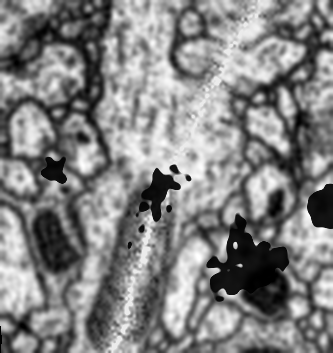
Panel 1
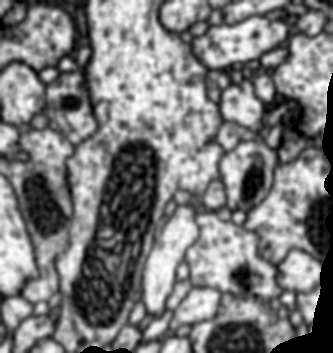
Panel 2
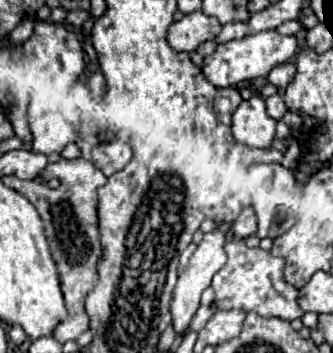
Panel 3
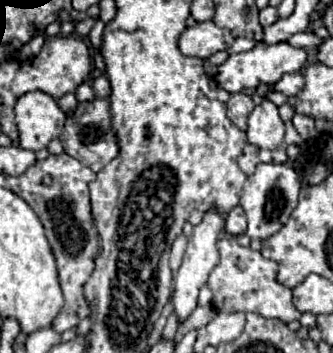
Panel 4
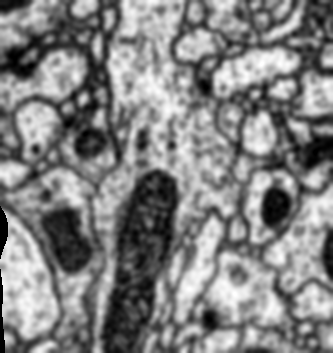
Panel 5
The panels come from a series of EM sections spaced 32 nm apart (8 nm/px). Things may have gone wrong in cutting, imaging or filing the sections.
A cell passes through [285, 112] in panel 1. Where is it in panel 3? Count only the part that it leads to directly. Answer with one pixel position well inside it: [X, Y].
[276, 107]

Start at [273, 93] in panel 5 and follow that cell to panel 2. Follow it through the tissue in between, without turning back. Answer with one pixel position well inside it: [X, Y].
[273, 59]

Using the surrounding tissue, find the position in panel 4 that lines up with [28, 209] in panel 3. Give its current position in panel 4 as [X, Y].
[25, 209]

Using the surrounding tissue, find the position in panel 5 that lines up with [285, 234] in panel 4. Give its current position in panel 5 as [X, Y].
[285, 239]

